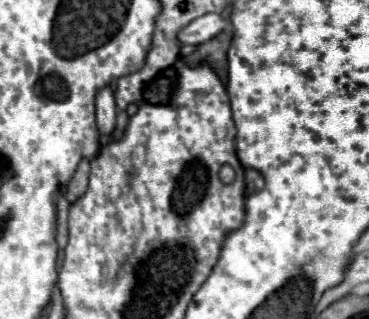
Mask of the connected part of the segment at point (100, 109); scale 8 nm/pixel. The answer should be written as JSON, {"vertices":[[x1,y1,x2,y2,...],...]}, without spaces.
{"vertices":[[104,88,96,96,96,124,100,134,112,134,116,126,116,102,110,88]]}

